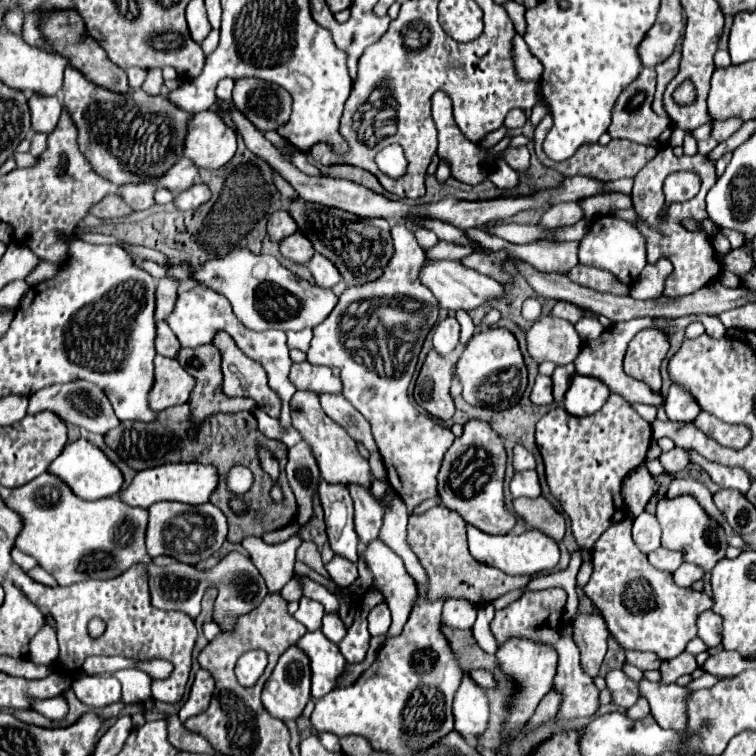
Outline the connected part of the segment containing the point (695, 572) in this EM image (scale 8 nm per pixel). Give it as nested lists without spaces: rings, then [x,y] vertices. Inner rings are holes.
[[[684,562],[684,564],[674,572],[674,580],[676,580],[676,584],[680,584],[680,586],[692,586],[696,580],[702,580],[702,576],[704,576],[704,570],[702,570],[700,566],[688,564],[688,562]]]

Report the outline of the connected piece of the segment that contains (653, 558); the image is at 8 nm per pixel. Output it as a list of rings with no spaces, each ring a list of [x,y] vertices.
[[[656,548],[654,552],[648,554],[648,560],[654,568],[658,570],[668,570],[668,572],[674,572],[682,562],[682,552],[676,552],[676,550],[668,550],[668,548]]]

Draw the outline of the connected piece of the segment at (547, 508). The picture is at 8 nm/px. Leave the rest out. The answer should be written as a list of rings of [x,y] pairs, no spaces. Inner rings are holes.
[[[538,496],[538,498],[516,498],[514,500],[514,510],[532,528],[546,532],[548,536],[556,538],[556,542],[562,540],[564,530],[566,530],[564,516],[560,512],[556,512],[556,508],[544,496]]]

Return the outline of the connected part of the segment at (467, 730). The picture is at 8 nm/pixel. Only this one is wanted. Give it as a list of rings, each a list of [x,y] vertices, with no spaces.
[[[466,672],[454,696],[454,728],[462,738],[476,742],[488,728],[488,698],[484,690]]]

